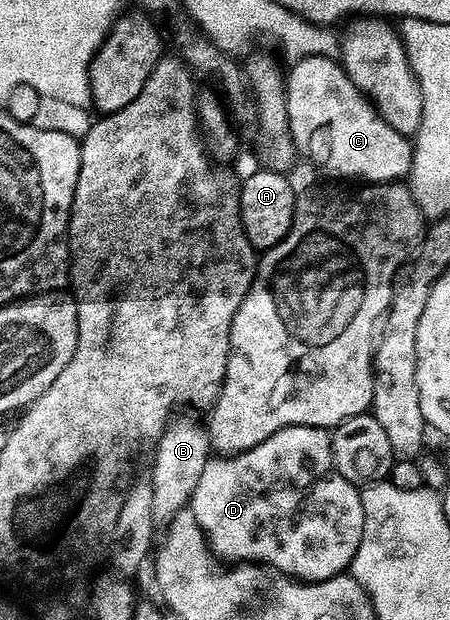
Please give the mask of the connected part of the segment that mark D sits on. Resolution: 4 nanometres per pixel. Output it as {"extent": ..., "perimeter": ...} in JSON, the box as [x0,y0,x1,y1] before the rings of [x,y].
{"extent":[188,424,363,580],"perimeter":[[[296,424],[290,428],[279,430],[271,434],[259,446],[251,446],[251,450],[246,452],[235,452],[232,456],[218,455],[203,466],[203,474],[199,474],[199,482],[195,482],[195,490],[191,494],[188,508],[195,514],[195,522],[203,530],[205,539],[209,541],[209,549],[221,562],[252,562],[267,568],[273,568],[276,572],[282,572],[284,576],[291,576],[295,580],[326,580],[332,576],[342,575],[352,565],[355,554],[359,550],[359,542],[363,538],[363,502],[362,493],[358,485],[347,482],[343,474],[333,461],[333,451],[331,450],[331,436],[324,428],[312,428],[306,424]]]}

